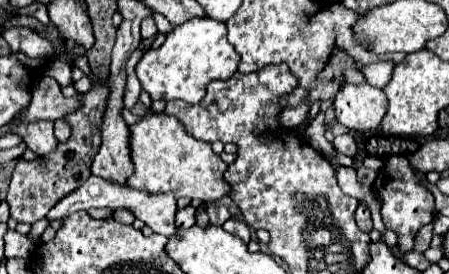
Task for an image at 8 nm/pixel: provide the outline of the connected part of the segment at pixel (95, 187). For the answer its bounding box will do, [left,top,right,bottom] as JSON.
[47,176,175,236]

